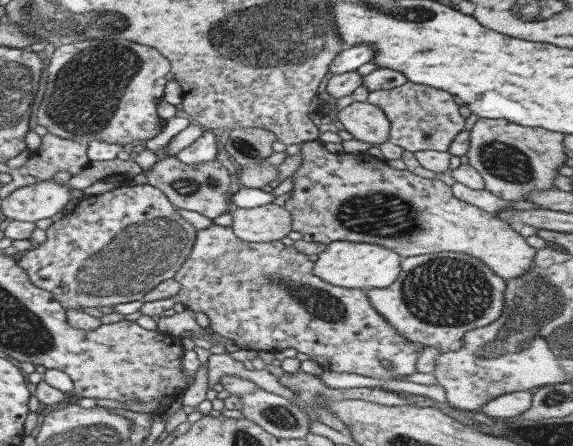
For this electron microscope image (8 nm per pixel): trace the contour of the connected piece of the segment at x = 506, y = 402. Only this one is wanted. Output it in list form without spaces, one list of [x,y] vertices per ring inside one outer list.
[[[529,391],[509,392],[509,394],[501,394],[489,402],[485,402],[479,408],[481,416],[507,417],[521,416],[531,408],[531,400],[533,394]]]

